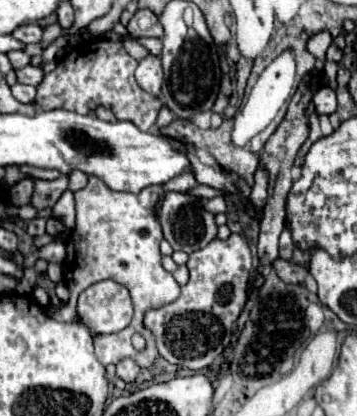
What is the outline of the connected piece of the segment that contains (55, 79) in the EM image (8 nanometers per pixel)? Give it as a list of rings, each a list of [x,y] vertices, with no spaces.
[[[83,40],[77,46],[69,48],[67,54],[57,62],[57,68],[43,78],[43,82],[37,86],[35,102],[37,106],[41,106],[41,110],[65,108],[79,114],[89,114],[97,106],[105,106],[113,110],[117,120],[133,122],[139,130],[147,132],[155,124],[155,118],[163,108],[163,102],[157,96],[141,90],[133,76],[135,68],[137,60],[123,50],[119,40]]]

